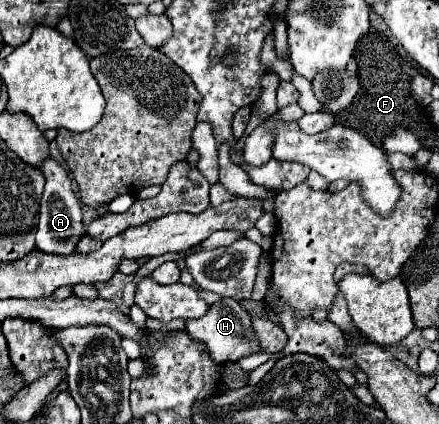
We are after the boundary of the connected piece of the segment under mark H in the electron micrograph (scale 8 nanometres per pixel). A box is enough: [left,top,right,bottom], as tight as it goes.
[184,298,260,364]

